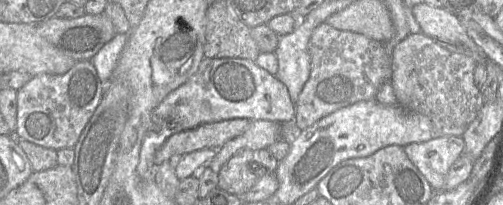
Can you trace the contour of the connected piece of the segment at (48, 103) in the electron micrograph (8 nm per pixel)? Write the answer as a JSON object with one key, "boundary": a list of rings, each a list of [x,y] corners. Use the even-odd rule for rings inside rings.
{"boundary":[[[80,60],[65,74],[33,76],[17,90],[16,139],[58,150],[73,148],[99,105],[105,85],[91,60]]]}

